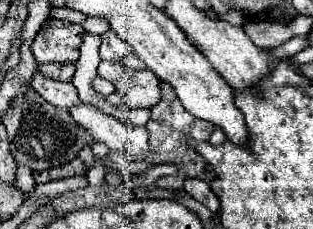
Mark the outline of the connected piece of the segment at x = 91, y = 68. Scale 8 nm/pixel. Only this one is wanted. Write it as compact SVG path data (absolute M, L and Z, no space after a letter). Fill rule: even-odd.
M85 34L83 36L83 44L81 44L81 56L79 60L75 62L75 76L73 76L73 84L75 88L79 90L79 98L81 102L85 104L91 104L95 108L99 108L103 114L115 118L115 120L123 120L123 122L129 122L127 120L127 110L123 108L115 108L111 106L103 94L95 92L91 82L93 78L97 76L97 66L101 62L99 58L99 46L101 46L101 38L99 36L93 36L93 34Z

